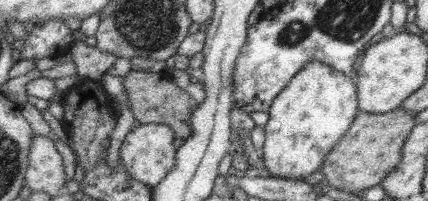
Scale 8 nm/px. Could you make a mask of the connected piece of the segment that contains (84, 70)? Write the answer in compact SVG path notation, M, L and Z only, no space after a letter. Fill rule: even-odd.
M79 34L74 39L70 55L76 64L77 75L81 79L102 79L117 60L117 57L110 53L89 47Z

